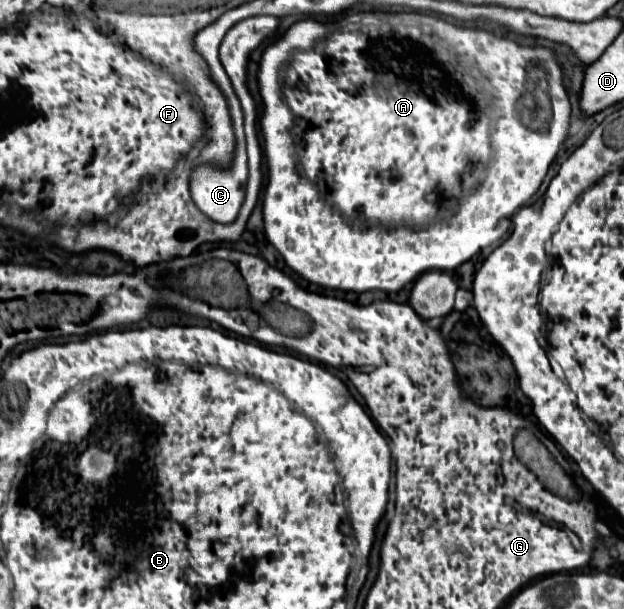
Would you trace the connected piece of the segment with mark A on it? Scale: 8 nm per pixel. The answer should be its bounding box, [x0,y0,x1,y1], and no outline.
[258,17,570,291]

